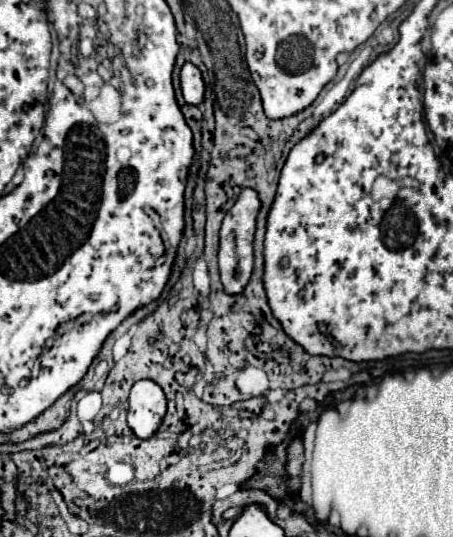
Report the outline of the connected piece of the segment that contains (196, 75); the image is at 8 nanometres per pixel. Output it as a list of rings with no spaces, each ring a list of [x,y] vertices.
[[[185,63],[181,67],[179,79],[181,79],[183,99],[189,105],[199,105],[203,101],[203,91],[205,91],[205,85],[203,85],[203,79],[201,79],[201,71],[193,63]]]

